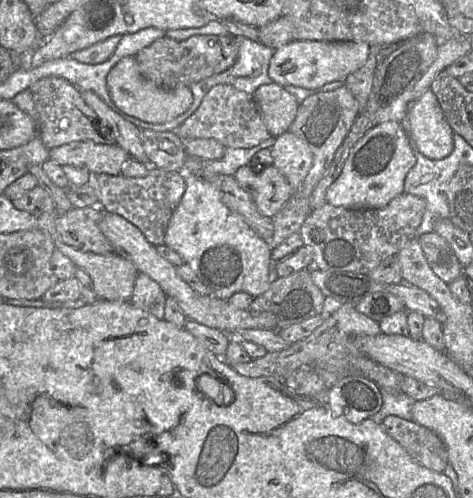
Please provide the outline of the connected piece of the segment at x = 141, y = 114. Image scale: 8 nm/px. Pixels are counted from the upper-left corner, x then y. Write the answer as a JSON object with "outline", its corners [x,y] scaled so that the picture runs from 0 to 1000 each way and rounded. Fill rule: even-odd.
{"outline":[[[283,112],[258,116],[228,147],[226,179],[239,207],[264,229],[311,247],[349,247],[387,229],[404,211],[408,191],[397,173],[381,173],[366,181],[332,175],[307,159]]]}

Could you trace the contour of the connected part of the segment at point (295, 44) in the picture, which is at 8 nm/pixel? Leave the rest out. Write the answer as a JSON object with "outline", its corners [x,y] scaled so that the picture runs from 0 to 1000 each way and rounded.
{"outline":[[[622,80],[579,102],[569,124],[571,159],[594,173],[619,171],[647,179],[672,179],[691,167],[727,161],[761,139],[780,112],[782,90],[770,84],[700,84]]]}

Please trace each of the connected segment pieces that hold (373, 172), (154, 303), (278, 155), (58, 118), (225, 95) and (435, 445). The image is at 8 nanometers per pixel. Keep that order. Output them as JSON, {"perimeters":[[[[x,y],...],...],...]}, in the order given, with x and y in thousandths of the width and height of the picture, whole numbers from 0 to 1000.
{"perimeters":[[[[820,243],[793,249],[742,299],[721,349],[691,382],[689,406],[748,420],[814,416],[854,386],[856,355],[879,327],[867,285],[867,273],[850,247]]],[[[290,548],[273,604],[334,641],[345,641],[351,596],[330,564],[307,548]]],[[[609,261],[584,275],[571,299],[577,331],[598,349],[622,384],[636,380],[662,325],[662,309],[651,289]]],[[[93,155],[70,167],[61,183],[76,217],[80,275],[99,299],[182,281],[211,289],[245,289],[235,257],[180,207],[169,181],[135,157]]],[[[482,169],[452,173],[431,193],[416,221],[366,265],[385,281],[455,279],[476,297],[531,297],[573,275],[535,191]]],[[[833,833],[814,837],[803,851],[884,930],[920,948],[939,946],[947,930],[943,900],[915,865]]]]}

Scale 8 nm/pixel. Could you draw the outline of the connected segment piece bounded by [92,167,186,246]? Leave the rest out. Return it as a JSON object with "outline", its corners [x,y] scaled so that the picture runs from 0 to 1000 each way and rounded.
{"outline":[[[317,335],[302,355],[264,355],[258,349],[205,349],[195,371],[207,396],[207,416],[245,428],[292,456],[326,494],[347,488],[357,442],[378,412],[393,369],[385,343],[349,343]]]}

